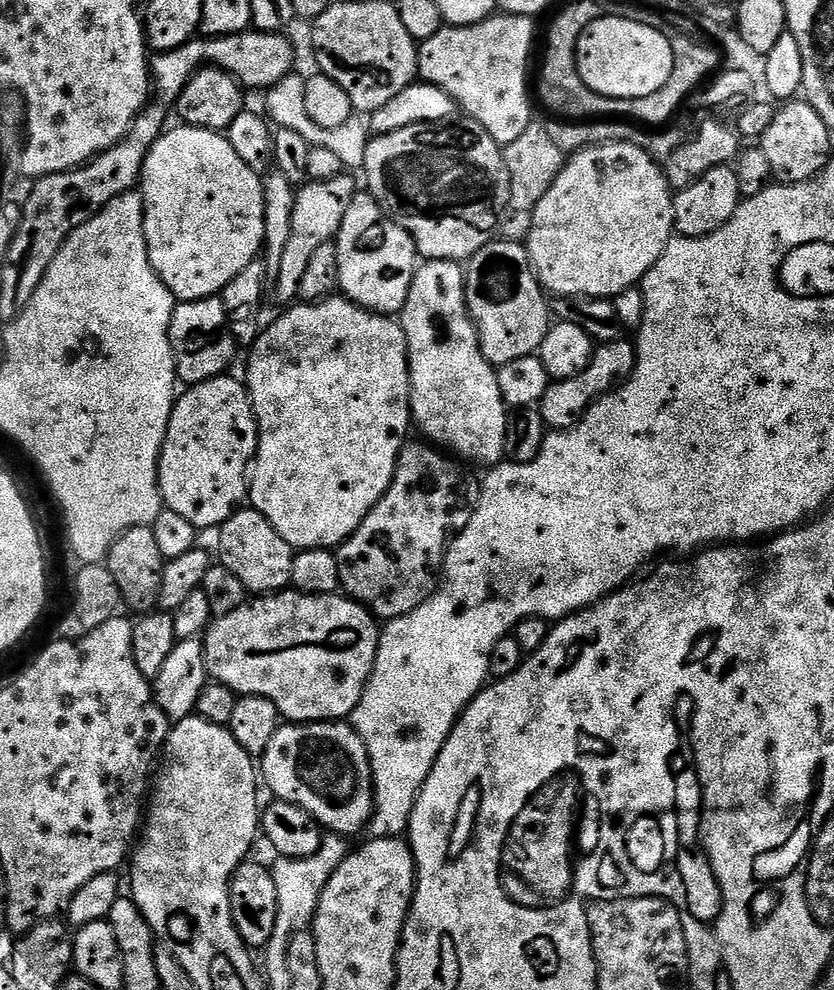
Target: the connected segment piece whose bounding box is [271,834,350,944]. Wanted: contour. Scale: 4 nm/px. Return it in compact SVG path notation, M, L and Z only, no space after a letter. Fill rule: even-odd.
M328 834L320 843L319 850L310 858L301 860L280 858L275 861L277 864L271 865L274 886L278 886L278 926L276 929L286 934L287 944L295 932L305 931L311 925L320 905L320 896L324 892L324 887L330 882L334 870L338 870L338 866L342 866L342 862L348 856L350 851L348 844L347 839Z

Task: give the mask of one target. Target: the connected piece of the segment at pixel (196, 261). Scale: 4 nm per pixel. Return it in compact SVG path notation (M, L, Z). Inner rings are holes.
M169 127L157 140L154 146L148 151L148 156L144 159L144 169L140 172L140 183L138 191L144 197L144 233L146 234L146 246L150 254L150 262L162 278L165 286L172 291L177 301L204 300L207 296L220 296L224 288L250 266L250 262L261 255L265 247L264 231L266 230L266 206L264 205L264 181L261 173L250 170L242 158L238 158L234 146L230 146L227 135L210 128L180 128Z

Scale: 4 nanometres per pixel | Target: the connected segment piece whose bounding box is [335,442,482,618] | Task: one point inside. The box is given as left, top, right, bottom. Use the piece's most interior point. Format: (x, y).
(393, 563)

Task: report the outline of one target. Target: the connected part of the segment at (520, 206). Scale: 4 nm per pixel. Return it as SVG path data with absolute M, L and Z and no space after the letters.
M540 122L532 123L518 141L505 145L503 149L504 161L510 170L511 198L508 204L508 217L501 225L500 234L505 240L522 242L527 239L533 226L533 214L538 204L564 167L566 156L554 145L550 134L546 133L543 123Z

